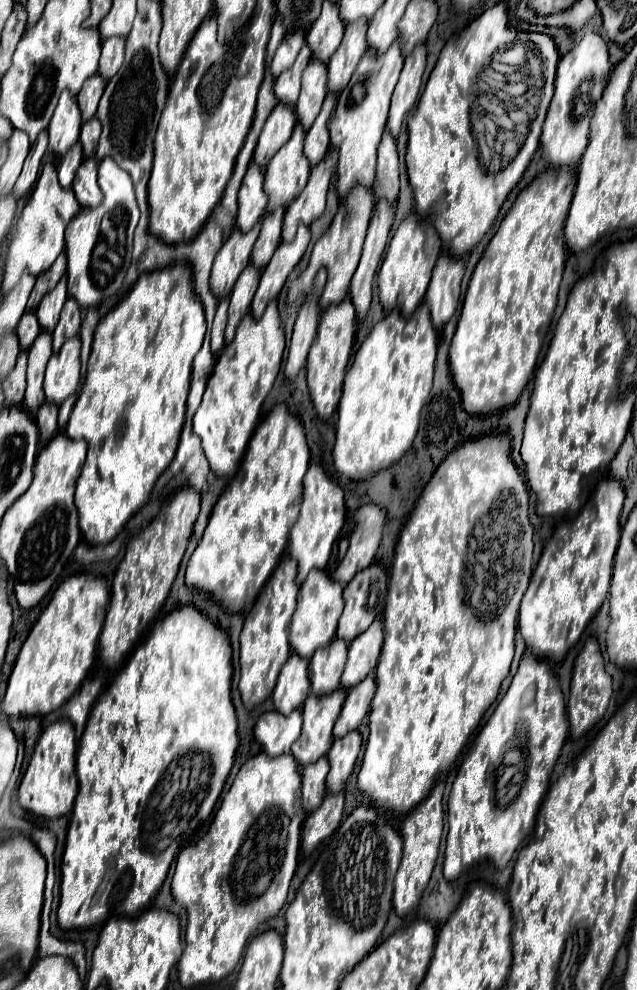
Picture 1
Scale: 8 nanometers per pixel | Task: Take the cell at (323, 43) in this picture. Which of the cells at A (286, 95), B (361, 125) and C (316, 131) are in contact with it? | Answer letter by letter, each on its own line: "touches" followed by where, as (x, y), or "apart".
A: touches (310, 49)
B: apart
C: apart

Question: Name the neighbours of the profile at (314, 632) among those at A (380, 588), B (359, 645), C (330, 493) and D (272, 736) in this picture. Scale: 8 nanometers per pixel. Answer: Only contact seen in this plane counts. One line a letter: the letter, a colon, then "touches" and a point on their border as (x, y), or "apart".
A: touches (342, 610)
B: apart
C: touches (311, 571)
D: apart

